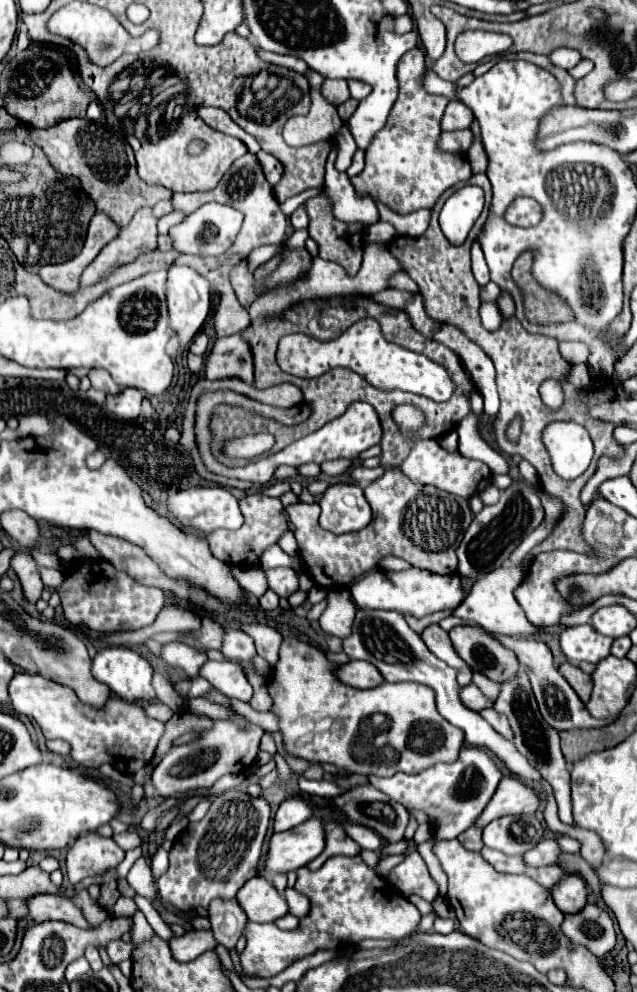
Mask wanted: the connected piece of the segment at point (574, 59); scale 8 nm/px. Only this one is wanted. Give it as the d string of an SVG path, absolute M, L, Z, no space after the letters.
M556 49L554 53L550 53L550 61L562 69L572 69L574 65L578 65L580 61L580 53L576 49Z

